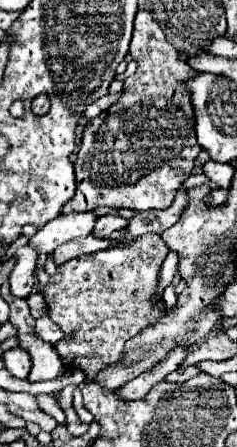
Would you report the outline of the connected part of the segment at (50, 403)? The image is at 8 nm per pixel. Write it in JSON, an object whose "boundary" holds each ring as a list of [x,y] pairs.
{"boundary":[[[37,394],[37,404],[43,412],[51,414],[59,424],[65,424],[65,414],[63,414],[63,410],[59,408],[59,404],[55,402],[55,398],[51,394]]]}

